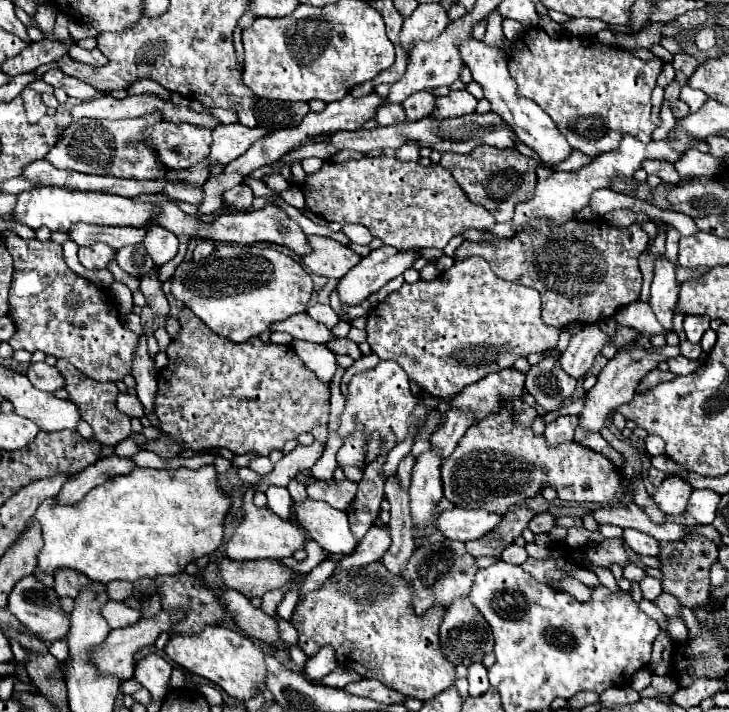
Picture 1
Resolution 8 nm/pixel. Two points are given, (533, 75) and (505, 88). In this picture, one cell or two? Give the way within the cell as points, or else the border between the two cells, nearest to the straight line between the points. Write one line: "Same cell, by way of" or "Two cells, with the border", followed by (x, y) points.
Two cells, with the border (509, 55), (509, 73), (513, 81), (516, 81), (518, 96), (536, 102), (556, 123), (558, 130), (565, 134), (571, 146)

